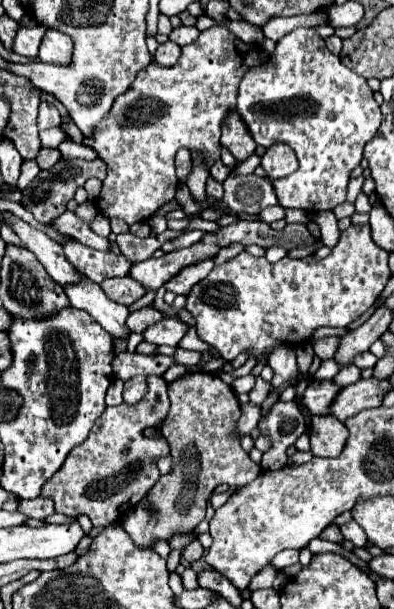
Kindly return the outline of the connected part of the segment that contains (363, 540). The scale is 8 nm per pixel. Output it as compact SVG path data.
M349 521L341 527L341 533L345 539L349 539L355 547L365 547L367 545L367 537L365 537L365 531L355 523L355 521Z

